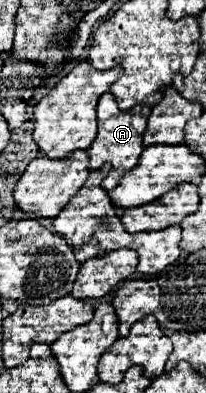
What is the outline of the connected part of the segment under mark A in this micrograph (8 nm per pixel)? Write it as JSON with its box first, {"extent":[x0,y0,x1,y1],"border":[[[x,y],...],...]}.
{"extent":[87,92,151,192],"border":[[[105,92],[101,98],[99,98],[99,104],[97,104],[97,122],[99,122],[99,132],[97,132],[97,138],[93,140],[91,148],[87,150],[89,152],[89,168],[95,170],[95,168],[101,168],[103,162],[109,162],[113,168],[111,172],[105,176],[105,180],[101,182],[101,186],[111,192],[119,180],[131,170],[137,166],[139,162],[139,156],[143,152],[143,132],[145,132],[145,126],[147,126],[147,118],[149,118],[149,112],[151,112],[151,106],[147,104],[139,104],[139,106],[133,106],[131,110],[125,110],[121,112],[117,102],[115,102],[115,96],[111,92]]]}

